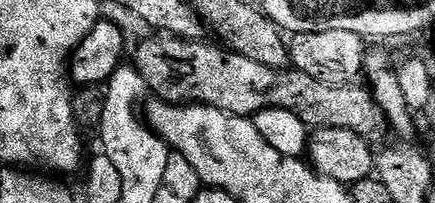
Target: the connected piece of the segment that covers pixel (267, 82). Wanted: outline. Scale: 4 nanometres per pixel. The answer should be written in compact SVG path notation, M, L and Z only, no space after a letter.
M173 35L151 36L136 51L134 66L136 72L144 79L144 86L157 99L163 99L165 103L178 103L191 105L200 103L203 107L213 107L224 111L227 115L242 115L253 117L258 112L273 107L274 109L289 110L304 122L308 129L329 127L330 129L346 129L350 133L358 133L369 145L383 144L384 138L390 135L388 118L382 113L380 106L372 97L371 90L367 86L347 83L341 87L322 85L322 81L314 81L314 77L306 77L306 73L295 69L282 72L273 67L266 67L258 61L250 61L250 57L236 55L233 51L223 46L211 47L208 41L194 39L178 39Z

